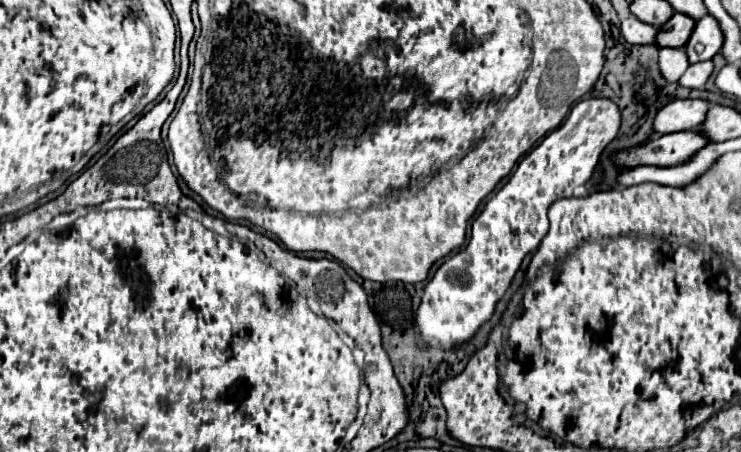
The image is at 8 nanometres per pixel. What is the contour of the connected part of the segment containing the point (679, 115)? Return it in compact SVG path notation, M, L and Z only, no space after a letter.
M673 100L655 116L655 132L671 134L683 130L699 130L707 118L707 100Z

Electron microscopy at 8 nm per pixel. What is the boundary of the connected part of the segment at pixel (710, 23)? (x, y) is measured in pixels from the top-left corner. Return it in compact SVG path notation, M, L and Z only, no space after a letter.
M709 14L697 20L695 30L689 38L687 52L689 52L689 62L701 62L701 60L711 60L723 46L723 32L719 28L719 22Z

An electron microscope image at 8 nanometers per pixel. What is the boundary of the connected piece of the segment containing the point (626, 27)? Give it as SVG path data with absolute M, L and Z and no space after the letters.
M633 16L621 22L621 34L629 44L653 44L657 36L657 26L645 24Z

